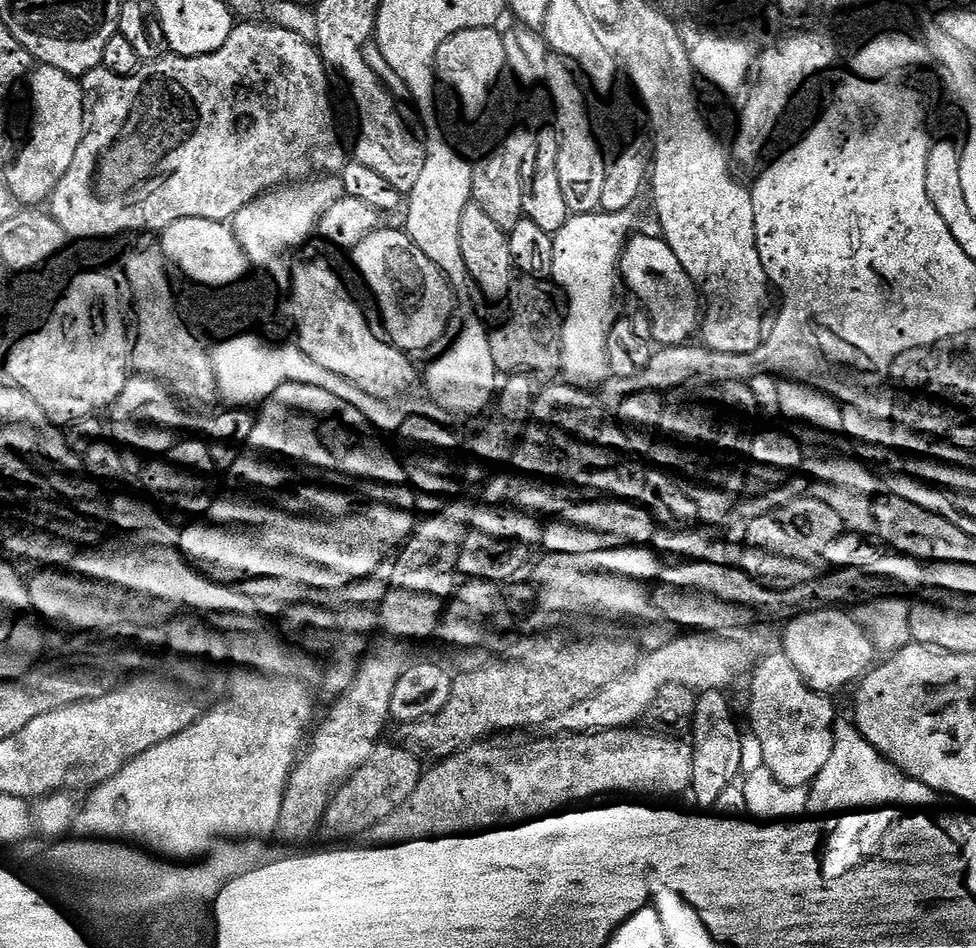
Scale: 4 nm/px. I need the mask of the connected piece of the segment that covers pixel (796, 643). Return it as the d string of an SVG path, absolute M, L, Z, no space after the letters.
M819 608L795 617L786 628L786 651L810 686L829 694L843 693L878 656L876 640L851 611Z

